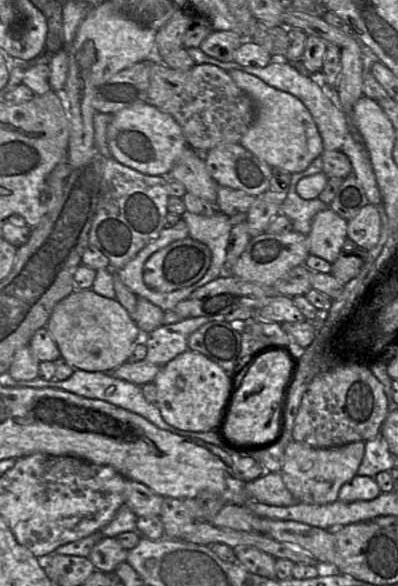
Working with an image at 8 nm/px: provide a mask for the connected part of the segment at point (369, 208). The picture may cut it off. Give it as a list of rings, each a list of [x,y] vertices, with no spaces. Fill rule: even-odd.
[[[367,204],[352,220],[348,221],[348,238],[359,248],[373,249],[379,242],[381,234],[381,217],[377,206]]]

